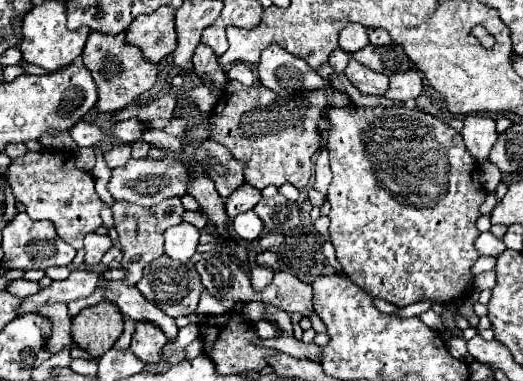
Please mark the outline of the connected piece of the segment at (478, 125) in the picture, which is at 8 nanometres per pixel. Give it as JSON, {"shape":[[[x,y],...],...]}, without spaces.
{"shape":[[[471,114],[465,118],[461,136],[463,136],[465,146],[471,152],[471,156],[481,164],[489,158],[489,150],[493,148],[495,140],[497,140],[495,120],[491,116]]]}

